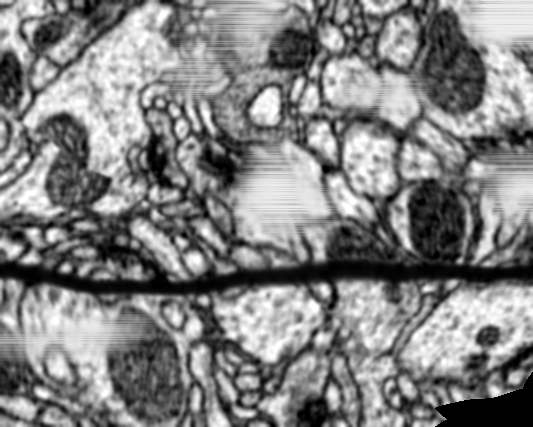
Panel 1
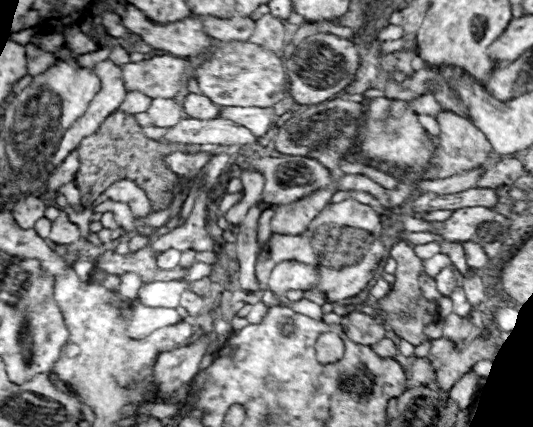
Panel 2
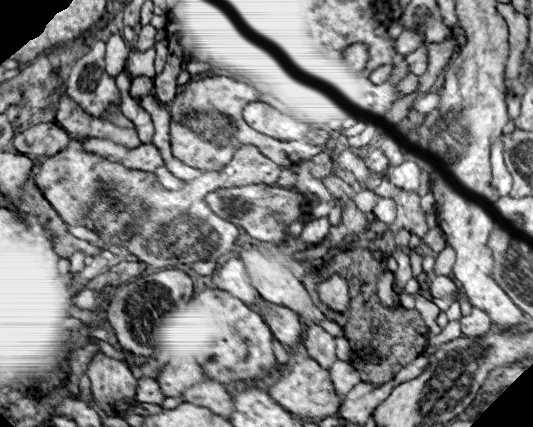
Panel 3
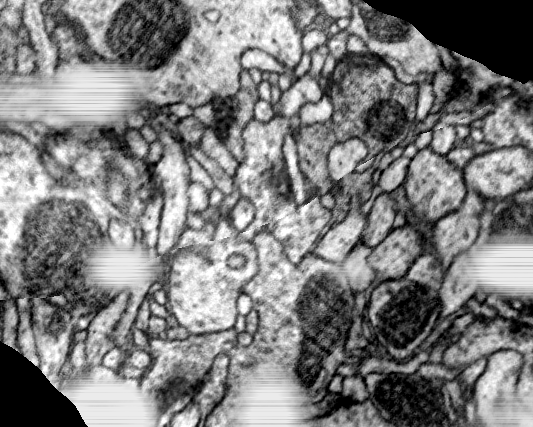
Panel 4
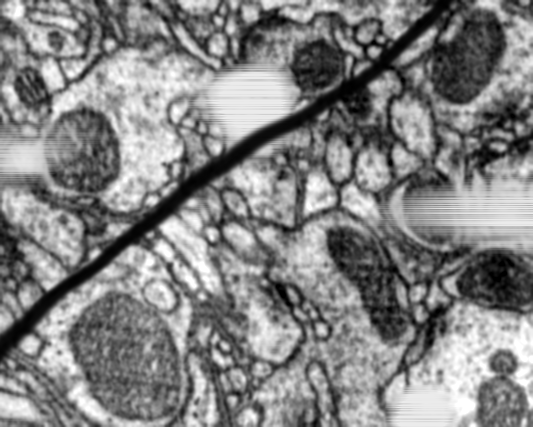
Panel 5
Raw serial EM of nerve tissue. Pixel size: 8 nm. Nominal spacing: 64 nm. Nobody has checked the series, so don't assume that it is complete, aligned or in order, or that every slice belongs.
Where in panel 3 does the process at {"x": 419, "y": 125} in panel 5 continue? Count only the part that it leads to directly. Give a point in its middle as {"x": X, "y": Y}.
{"x": 257, "y": 413}

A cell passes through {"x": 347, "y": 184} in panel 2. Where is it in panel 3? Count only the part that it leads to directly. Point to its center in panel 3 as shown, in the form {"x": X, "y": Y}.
{"x": 170, "y": 182}

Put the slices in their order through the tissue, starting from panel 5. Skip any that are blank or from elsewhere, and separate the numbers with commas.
5, 4, 1, 3, 2

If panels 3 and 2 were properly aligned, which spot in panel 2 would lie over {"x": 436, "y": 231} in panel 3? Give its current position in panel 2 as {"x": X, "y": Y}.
{"x": 104, "y": 275}

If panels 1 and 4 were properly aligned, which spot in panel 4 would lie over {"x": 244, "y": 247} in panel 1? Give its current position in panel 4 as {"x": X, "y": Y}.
{"x": 265, "y": 234}

